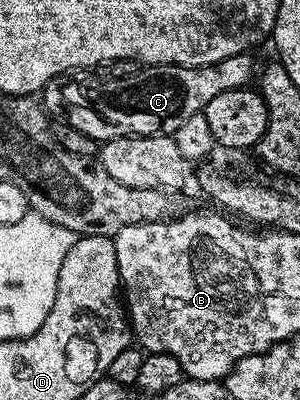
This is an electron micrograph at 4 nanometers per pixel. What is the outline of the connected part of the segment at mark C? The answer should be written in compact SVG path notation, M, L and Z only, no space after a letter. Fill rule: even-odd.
M249 53L228 56L228 60L220 60L211 66L156 66L153 68L142 68L139 69L136 76L125 78L124 80L108 80L107 82L100 81L97 73L91 72L90 70L76 70L63 77L53 78L48 83L44 91L44 106L51 115L58 114L54 116L61 116L69 126L76 128L80 132L84 132L84 136L92 136L100 144L103 142L111 142L117 138L133 138L136 134L140 136L148 136L149 134L169 134L172 136L176 132L176 128L180 128L180 124L187 122L191 116L203 113L206 109L206 105L209 104L215 96L220 96L220 92L241 90L251 85L252 79L256 74L256 66L254 70L254 62L250 57L251 55Z

